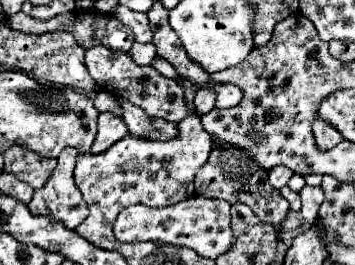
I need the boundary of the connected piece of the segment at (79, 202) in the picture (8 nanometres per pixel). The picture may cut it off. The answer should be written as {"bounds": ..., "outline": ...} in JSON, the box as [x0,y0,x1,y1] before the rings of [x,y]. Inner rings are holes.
{"bounds":[29,147,87,229],"outline":[[[65,147],[57,157],[57,167],[41,189],[35,189],[29,201],[29,211],[35,215],[49,215],[65,227],[75,229],[87,217],[87,203],[81,197],[73,181],[73,167],[77,163],[79,151],[75,147]]]}

